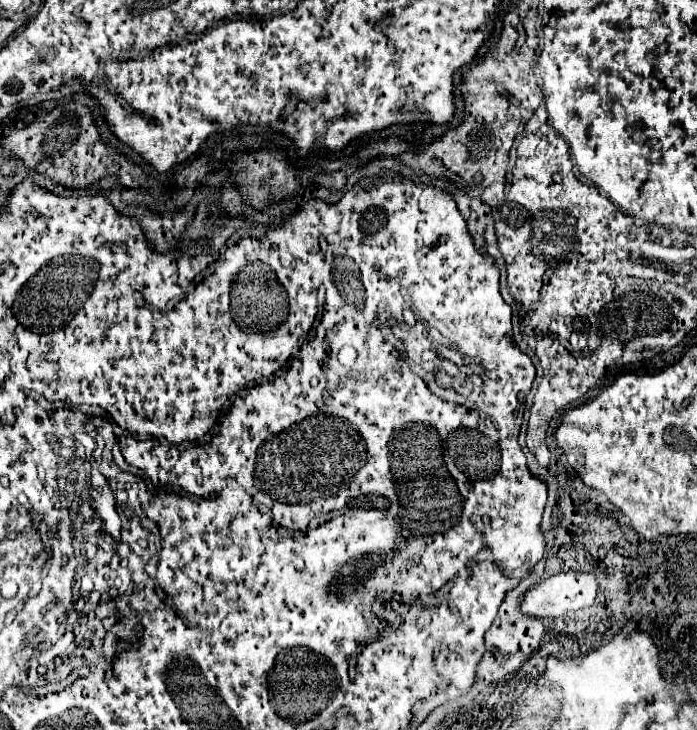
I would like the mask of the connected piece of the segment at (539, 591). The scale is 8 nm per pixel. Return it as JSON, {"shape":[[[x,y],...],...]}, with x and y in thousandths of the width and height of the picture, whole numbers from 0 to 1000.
{"shape":[[[799,785],[756,810],[747,837],[773,848],[796,848],[813,837],[848,832],[857,818],[851,785]]]}

